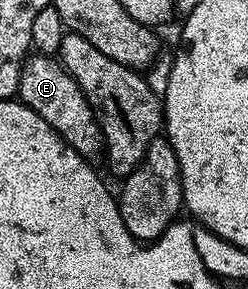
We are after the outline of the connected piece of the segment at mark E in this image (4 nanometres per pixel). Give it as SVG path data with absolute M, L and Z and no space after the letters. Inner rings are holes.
M50 56L31 57L22 67L17 97L28 108L32 108L32 112L39 114L83 158L94 160L97 154L99 157L103 153L102 129L98 127L90 102L82 94L74 77L62 67L61 61Z

